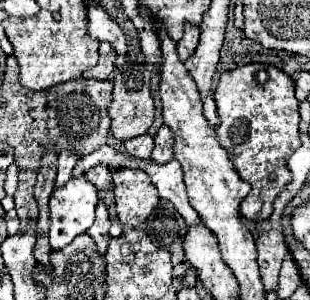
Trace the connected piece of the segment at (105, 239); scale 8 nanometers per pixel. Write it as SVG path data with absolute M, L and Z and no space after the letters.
M99 200L99 204L97 204L97 214L95 214L95 222L93 222L93 226L87 230L87 234L97 242L99 254L105 254L105 250L107 250L107 246L109 246L109 240L111 240L111 236L109 236L109 226L111 226L111 222L109 222L109 210L107 210L105 202Z

